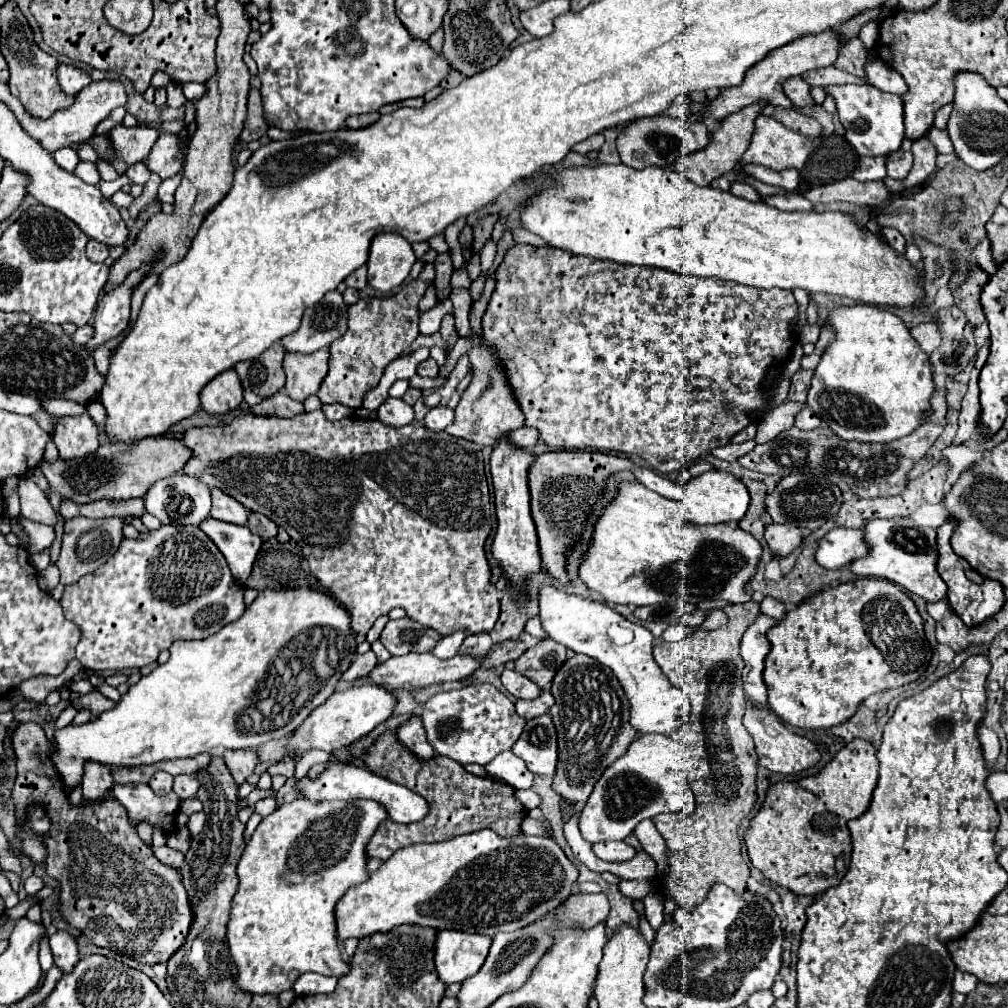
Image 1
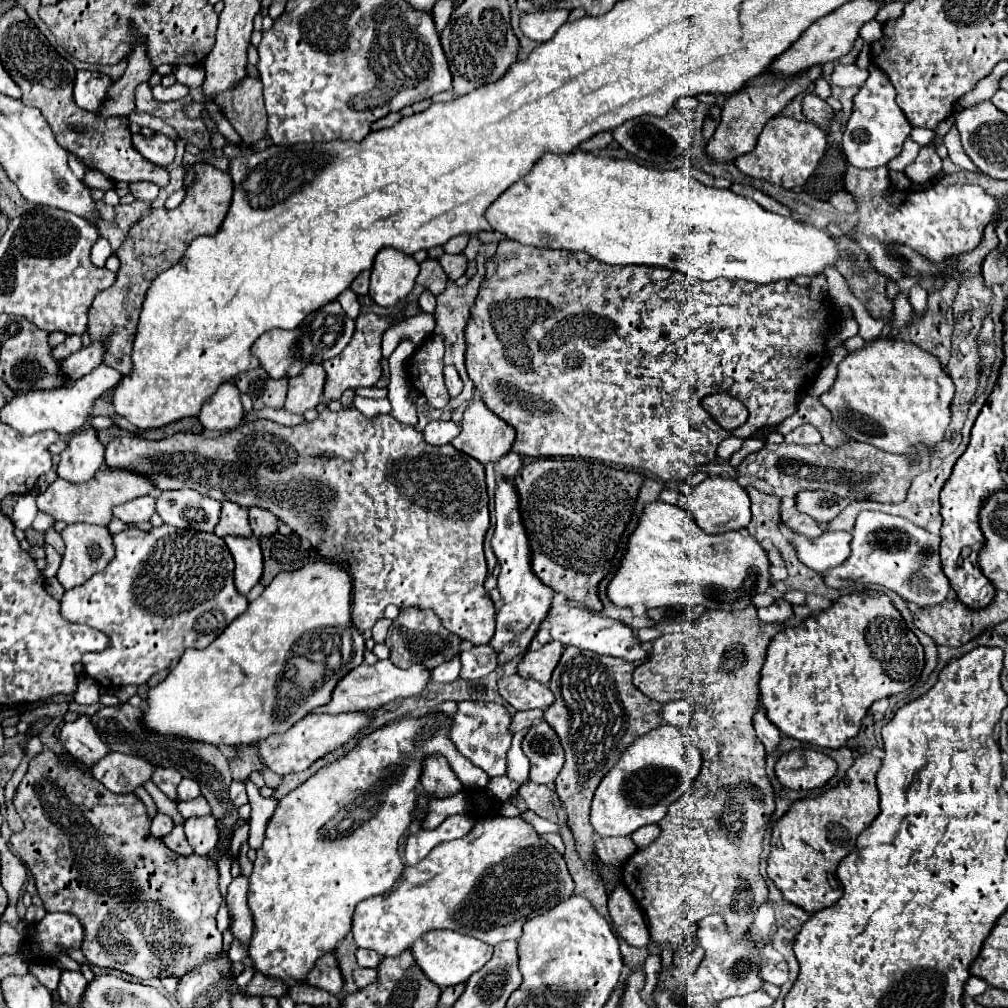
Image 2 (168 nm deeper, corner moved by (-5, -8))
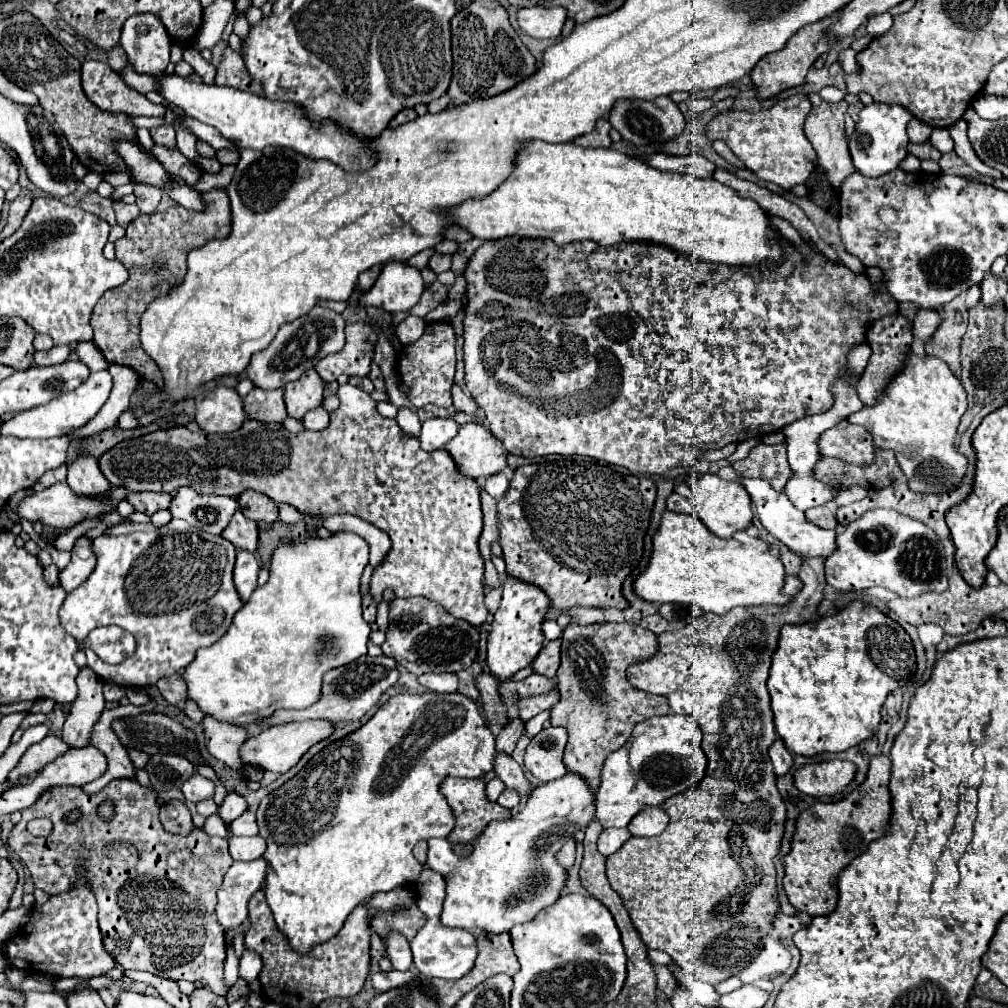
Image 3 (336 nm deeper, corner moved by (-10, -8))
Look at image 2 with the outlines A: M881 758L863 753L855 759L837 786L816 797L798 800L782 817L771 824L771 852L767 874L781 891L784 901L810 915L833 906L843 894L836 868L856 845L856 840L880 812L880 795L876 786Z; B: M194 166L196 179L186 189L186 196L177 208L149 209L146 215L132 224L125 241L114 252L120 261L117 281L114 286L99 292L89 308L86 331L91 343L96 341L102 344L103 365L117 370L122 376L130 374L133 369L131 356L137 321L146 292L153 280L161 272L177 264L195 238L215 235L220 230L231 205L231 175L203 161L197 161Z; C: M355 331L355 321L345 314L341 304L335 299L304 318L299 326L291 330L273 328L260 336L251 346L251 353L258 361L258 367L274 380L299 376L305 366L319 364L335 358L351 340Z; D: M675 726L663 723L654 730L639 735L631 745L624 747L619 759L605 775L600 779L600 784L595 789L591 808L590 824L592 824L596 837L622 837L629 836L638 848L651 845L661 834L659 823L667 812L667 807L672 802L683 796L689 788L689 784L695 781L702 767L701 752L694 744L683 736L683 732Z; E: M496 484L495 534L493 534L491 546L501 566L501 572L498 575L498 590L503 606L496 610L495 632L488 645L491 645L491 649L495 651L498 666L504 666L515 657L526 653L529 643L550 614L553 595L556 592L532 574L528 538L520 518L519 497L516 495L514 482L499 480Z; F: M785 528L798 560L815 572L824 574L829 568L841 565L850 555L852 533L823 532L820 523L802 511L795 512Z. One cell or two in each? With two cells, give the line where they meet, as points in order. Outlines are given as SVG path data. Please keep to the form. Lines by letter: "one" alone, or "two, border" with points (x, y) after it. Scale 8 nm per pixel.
A: one
B: one
C: one
D: two, border (657, 823), (645, 824), (630, 834)
E: one
F: two, border (788, 530), (797, 530), (808, 537), (815, 537), (823, 533)

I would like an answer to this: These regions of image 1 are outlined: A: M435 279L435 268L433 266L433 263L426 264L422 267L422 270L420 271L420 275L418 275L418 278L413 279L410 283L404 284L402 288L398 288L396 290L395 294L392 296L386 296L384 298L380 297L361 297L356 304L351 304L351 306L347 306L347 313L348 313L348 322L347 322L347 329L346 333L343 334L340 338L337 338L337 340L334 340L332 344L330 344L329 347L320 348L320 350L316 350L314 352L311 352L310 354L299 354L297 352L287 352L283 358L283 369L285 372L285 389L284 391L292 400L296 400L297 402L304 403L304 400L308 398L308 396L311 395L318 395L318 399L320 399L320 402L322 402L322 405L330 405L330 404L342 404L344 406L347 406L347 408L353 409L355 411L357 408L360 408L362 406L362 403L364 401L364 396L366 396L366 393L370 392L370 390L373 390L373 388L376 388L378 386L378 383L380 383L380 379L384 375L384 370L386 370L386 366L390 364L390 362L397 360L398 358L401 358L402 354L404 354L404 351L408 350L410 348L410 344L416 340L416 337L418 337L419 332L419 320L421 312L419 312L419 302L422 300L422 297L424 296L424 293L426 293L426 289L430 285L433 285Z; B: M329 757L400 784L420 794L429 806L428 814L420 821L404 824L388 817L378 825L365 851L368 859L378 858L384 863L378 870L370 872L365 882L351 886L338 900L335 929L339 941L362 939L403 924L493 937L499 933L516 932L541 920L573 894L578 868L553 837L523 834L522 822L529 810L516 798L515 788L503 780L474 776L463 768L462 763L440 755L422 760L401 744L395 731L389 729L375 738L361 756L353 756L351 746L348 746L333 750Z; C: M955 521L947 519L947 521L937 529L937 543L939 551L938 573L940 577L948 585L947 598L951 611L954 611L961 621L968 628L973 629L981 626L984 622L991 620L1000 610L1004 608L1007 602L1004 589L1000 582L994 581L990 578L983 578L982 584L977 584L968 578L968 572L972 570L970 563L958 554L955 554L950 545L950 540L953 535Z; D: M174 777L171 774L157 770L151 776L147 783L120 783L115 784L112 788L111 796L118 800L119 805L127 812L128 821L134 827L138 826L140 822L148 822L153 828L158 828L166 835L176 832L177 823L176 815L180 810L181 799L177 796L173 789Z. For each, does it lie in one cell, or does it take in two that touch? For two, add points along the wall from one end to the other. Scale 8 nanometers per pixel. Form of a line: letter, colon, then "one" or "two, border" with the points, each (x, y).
A: two, border (329, 346), (328, 371), (319, 385), (317, 394)
B: two, border (522, 833), (503, 836), (482, 828), (435, 842), (415, 842), (399, 847), (384, 862)
C: one
D: two, border (147, 782), (156, 794), (164, 794), (171, 791)

